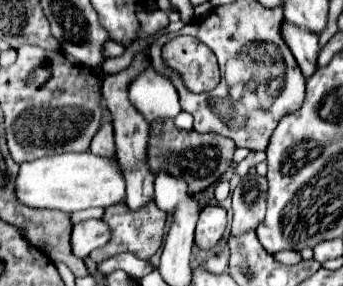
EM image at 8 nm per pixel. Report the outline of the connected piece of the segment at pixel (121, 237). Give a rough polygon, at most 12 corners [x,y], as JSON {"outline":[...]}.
{"outline":[[154,203],[130,211],[112,205],[104,221],[112,239],[90,253],[102,263],[124,251],[152,257],[166,213]]}

